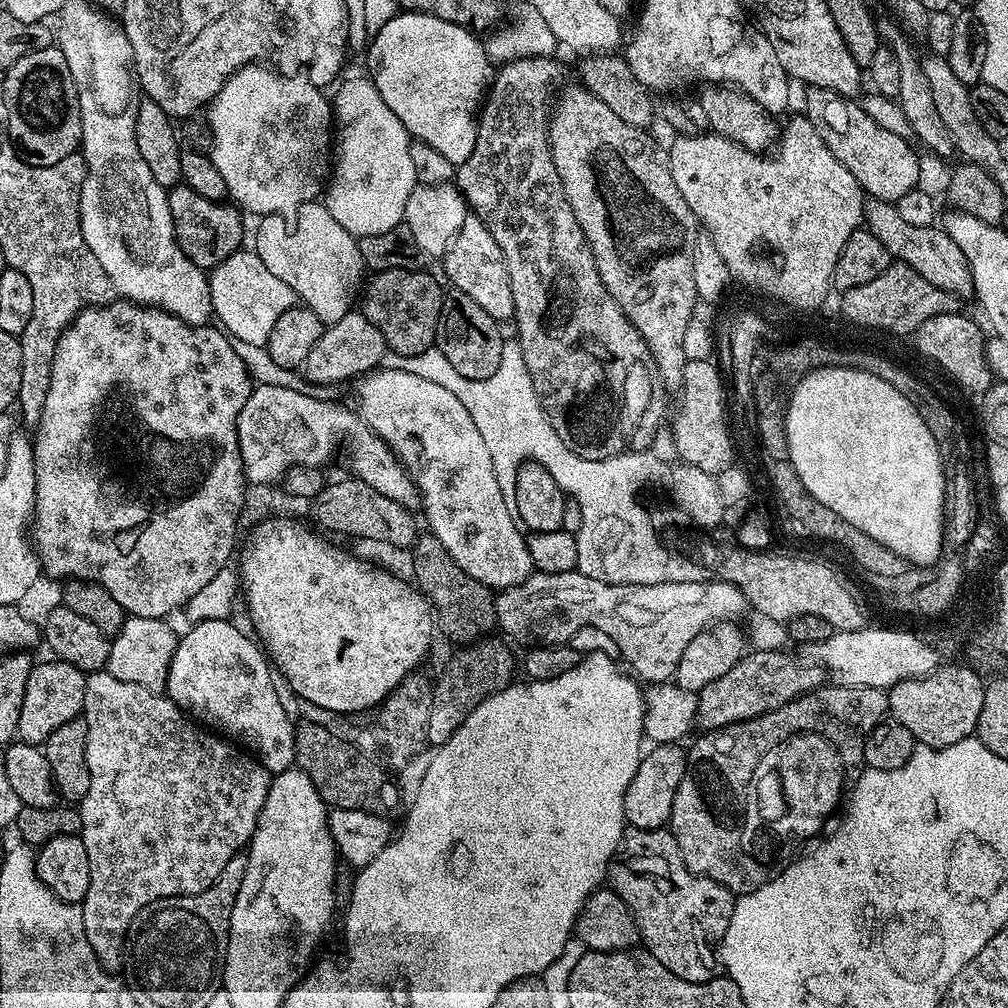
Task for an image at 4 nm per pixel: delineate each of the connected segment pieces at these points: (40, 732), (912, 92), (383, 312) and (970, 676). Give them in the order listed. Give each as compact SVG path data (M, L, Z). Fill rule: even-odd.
M48 658L45 664L40 662L33 663L30 670L30 678L26 681L26 695L22 697L22 715L18 718L18 736L25 744L34 744L37 746L43 745L46 738L50 738L50 734L54 734L54 730L58 730L58 726L63 726L66 722L77 719L84 711L84 699L86 698L86 674L82 670L78 670L78 666L74 666L65 660L58 660L55 658Z
M877 19L876 30L880 35L881 45L890 49L894 54L894 58L898 58L899 85L898 94L894 99L899 104L902 114L906 114L908 131L913 137L916 135L934 155L949 155L951 157L954 152L952 139L949 132L946 131L942 117L938 114L938 109L936 109L934 97L930 90L928 79L926 79L926 73L923 72L920 65L920 56L918 52L912 49L911 44L908 42L910 40L909 35L893 19L887 19Z
M386 270L377 272L367 281L362 292L362 311L378 330L382 330L382 338L388 344L388 352L396 356L413 356L422 354L436 342L438 318L442 310L442 302L446 295L440 289L441 281L425 270Z
M941 663L928 676L917 680L899 680L886 692L886 708L891 719L898 721L926 748L945 748L962 742L975 733L978 714L982 714L985 681L964 664Z

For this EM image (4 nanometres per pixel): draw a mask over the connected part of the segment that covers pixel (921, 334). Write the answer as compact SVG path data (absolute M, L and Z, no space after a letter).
M959 311L943 312L934 318L926 318L914 333L916 348L932 364L937 364L952 380L957 380L964 388L981 394L994 383L994 377L986 358L986 335L968 316L960 316Z

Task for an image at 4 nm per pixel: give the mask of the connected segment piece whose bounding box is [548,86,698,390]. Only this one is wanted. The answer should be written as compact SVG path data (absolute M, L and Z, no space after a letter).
M583 86L572 88L561 96L559 93L548 117L548 141L554 170L558 170L566 202L570 202L570 210L574 210L574 218L578 218L578 226L582 226L582 232L586 234L598 274L610 298L618 302L622 314L626 314L638 334L642 334L665 389L676 390L682 382L686 363L683 335L687 324L694 319L692 311L698 305L694 286L698 221L690 206L686 206L686 198L678 194L678 186L674 186L667 151L659 148L648 135L645 129L622 122L606 102Z

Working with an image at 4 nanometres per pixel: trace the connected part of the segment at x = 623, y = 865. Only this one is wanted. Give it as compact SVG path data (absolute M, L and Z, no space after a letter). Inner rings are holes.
M667 827L654 830L628 828L608 864L606 880L612 891L618 893L622 902L626 902L632 917L636 919L643 947L654 958L658 958L658 962L662 962L670 974L678 974L678 978L691 984L705 984L721 975L718 949L730 922L734 893L726 886L690 871L678 850L678 842Z

